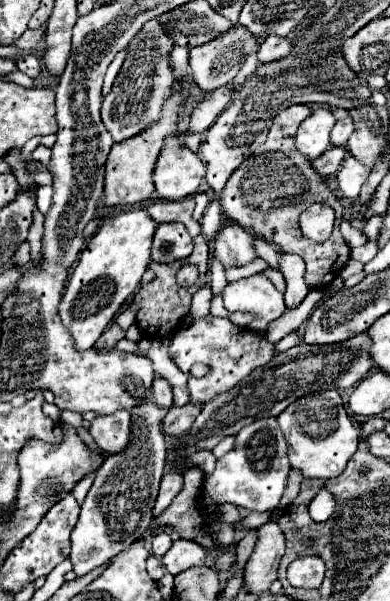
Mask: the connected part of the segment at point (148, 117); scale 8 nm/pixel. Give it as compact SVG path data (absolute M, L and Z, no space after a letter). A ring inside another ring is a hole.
M158 19L146 21L144 27L130 41L124 65L114 81L112 91L104 97L102 103L102 123L112 133L114 143L138 135L140 131L144 131L144 127L150 127L160 119L162 105L168 99L168 95L172 95L172 87L176 83L170 61L172 49L174 41L166 35Z

